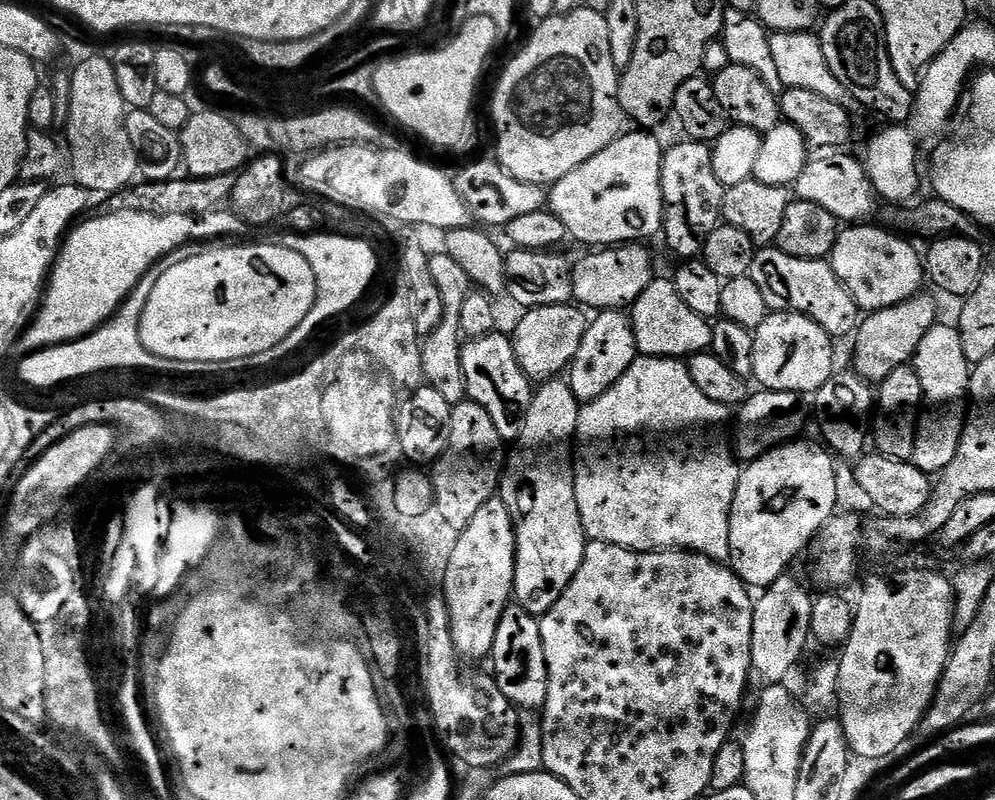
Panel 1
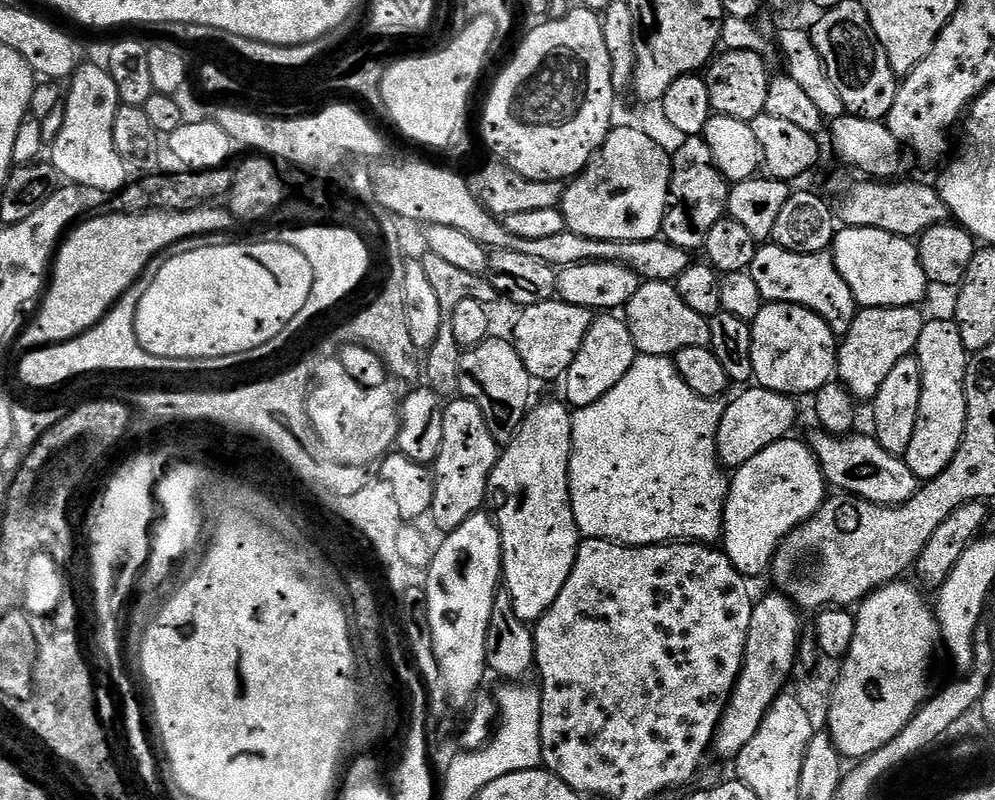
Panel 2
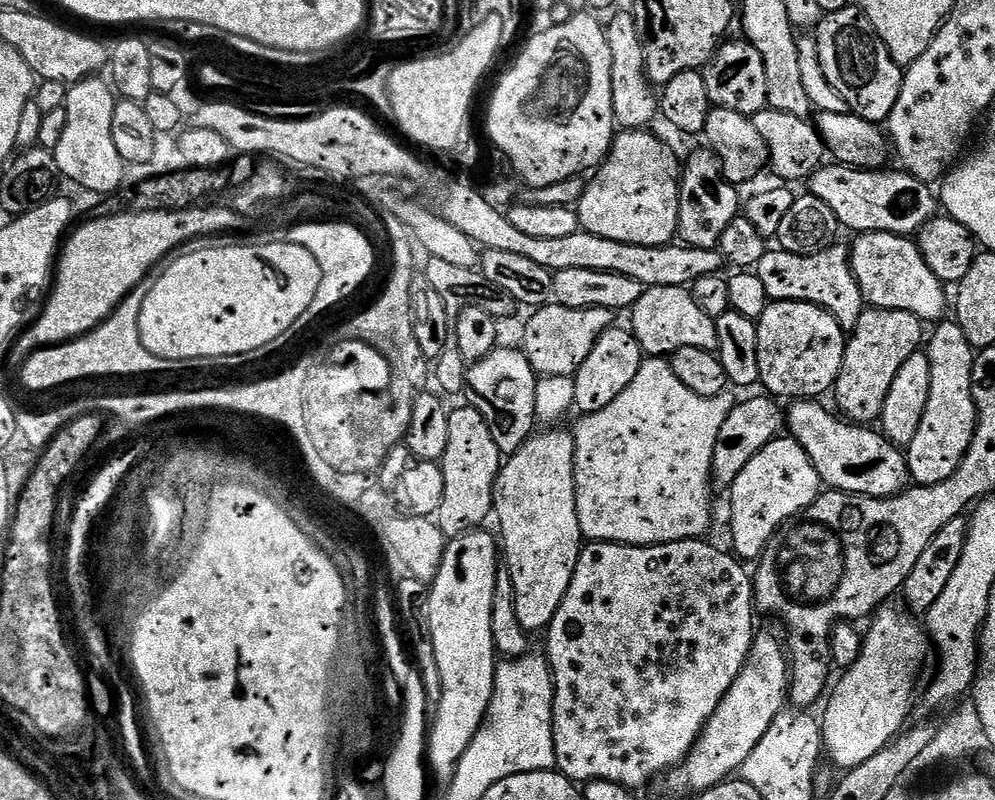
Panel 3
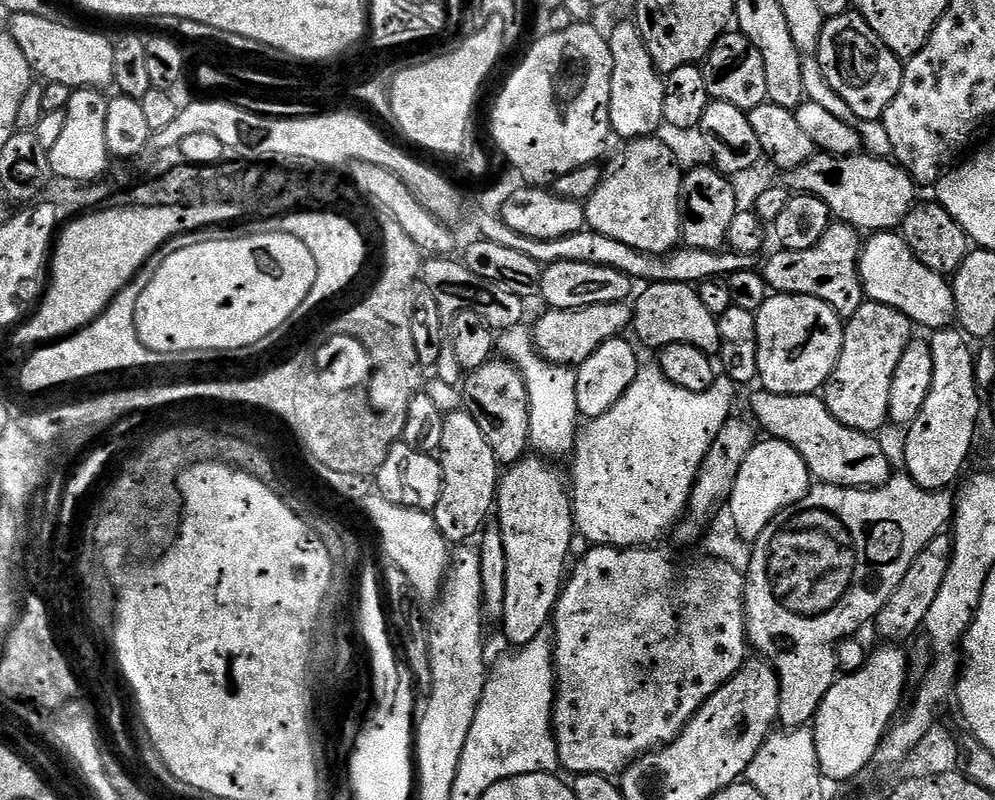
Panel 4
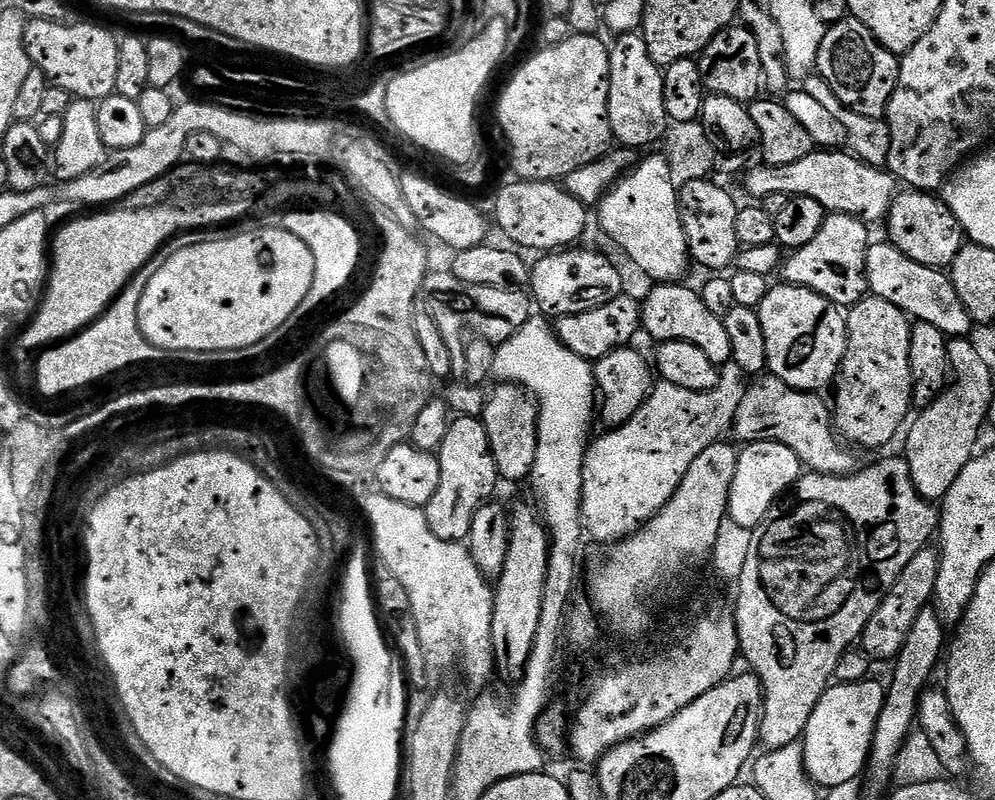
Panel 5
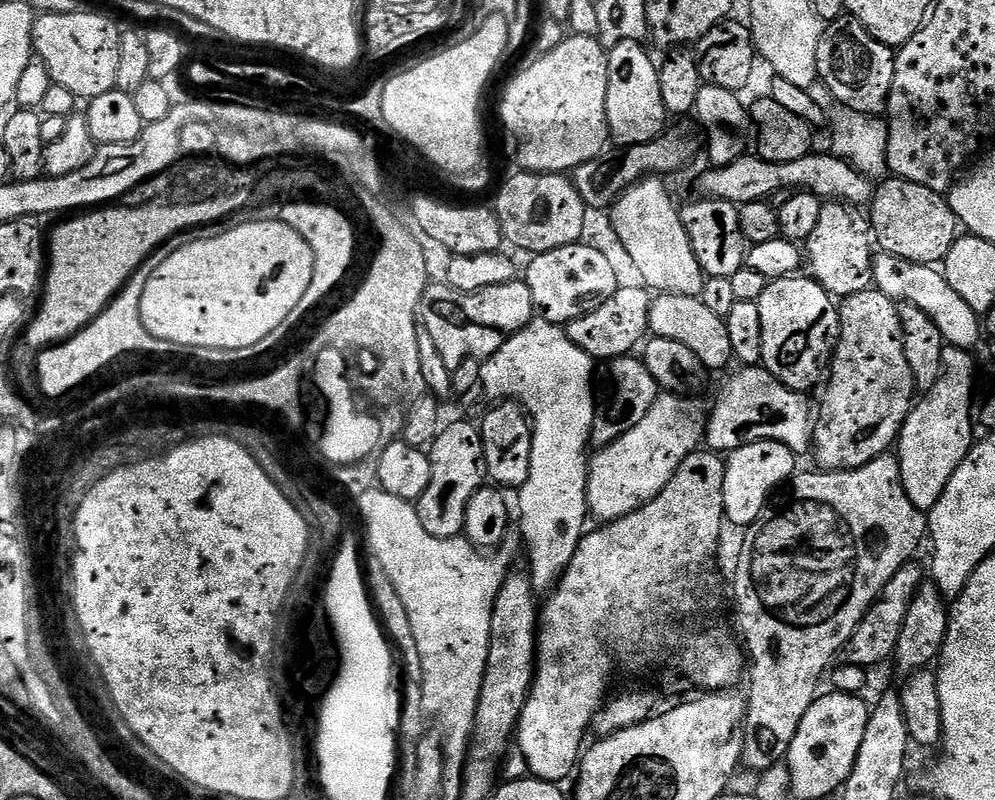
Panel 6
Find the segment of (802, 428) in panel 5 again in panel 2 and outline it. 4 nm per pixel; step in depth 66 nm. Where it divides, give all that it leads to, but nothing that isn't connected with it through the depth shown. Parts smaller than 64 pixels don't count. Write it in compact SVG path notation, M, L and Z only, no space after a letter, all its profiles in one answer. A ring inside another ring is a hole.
M816 430L810 439L810 447L824 472L824 479L829 485L841 488L841 493L869 500L871 504L895 506L910 502L920 487L921 481L910 470L903 458L882 450L875 435L856 436L845 434L834 436L831 432Z

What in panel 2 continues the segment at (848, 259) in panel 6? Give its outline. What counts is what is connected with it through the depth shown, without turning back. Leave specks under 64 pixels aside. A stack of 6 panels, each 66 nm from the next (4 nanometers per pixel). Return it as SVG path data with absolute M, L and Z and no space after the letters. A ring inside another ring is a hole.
M768 242L757 247L750 271L754 282L758 282L758 290L763 294L765 301L774 304L797 304L803 308L808 308L828 323L830 330L837 338L844 337L850 330L858 311L858 305L850 286L846 286L842 274L838 274L836 261L833 260L831 251L819 252L818 254L794 254Z

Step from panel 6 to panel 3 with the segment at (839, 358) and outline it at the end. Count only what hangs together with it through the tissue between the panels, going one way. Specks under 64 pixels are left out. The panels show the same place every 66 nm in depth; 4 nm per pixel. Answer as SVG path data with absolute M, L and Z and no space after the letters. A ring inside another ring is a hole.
M869 307L858 318L854 330L847 337L844 345L844 357L840 373L834 385L834 397L836 404L841 408L843 415L849 421L865 426L879 421L880 411L886 400L886 394L890 392L890 386L906 358L914 354L921 347L920 335L924 332L925 325L914 314L906 310L890 310L889 308Z

